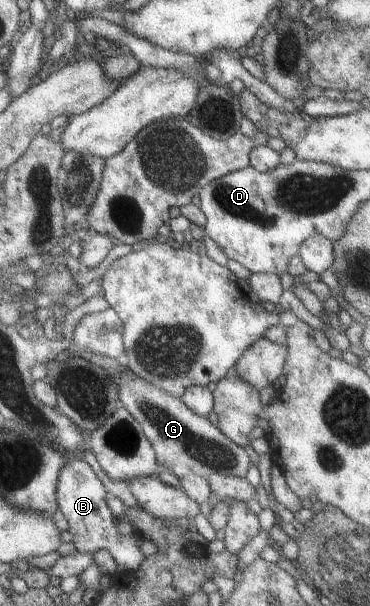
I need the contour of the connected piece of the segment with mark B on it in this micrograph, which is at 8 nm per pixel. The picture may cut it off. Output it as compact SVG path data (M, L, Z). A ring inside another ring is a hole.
M68 457L67 462L58 474L55 502L58 511L68 523L75 549L82 553L93 554L98 550L106 550L114 560L116 572L127 572L138 569L145 558L136 546L139 534L121 535L116 530L117 519L110 513L105 504L105 491L94 471L81 458Z

